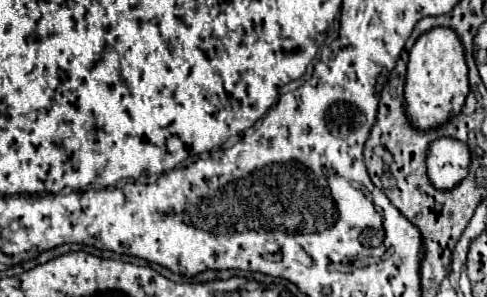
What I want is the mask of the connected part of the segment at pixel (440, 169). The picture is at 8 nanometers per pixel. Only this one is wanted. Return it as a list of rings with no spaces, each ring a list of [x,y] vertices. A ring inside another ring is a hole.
[[[440,137],[430,143],[426,157],[428,179],[440,191],[454,189],[466,179],[470,169],[470,147],[452,137]]]

